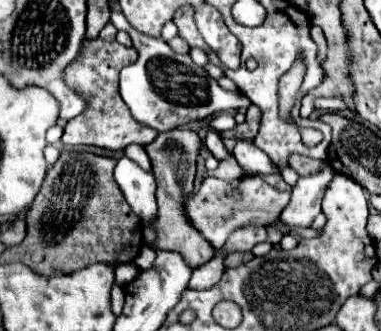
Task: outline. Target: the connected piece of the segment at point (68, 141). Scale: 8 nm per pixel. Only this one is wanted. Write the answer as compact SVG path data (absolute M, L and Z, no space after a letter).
M106 24L96 40L84 42L84 50L78 62L72 62L66 68L66 82L72 88L76 88L80 94L84 94L90 102L86 112L68 120L64 128L64 136L62 136L62 144L66 146L82 144L82 146L98 146L98 148L106 148L112 152L120 152L132 142L146 146L158 136L158 132L150 130L150 126L142 126L140 122L134 122L128 106L120 98L118 74L124 66L132 64L138 58L138 54L134 52L134 48L124 48L122 44L118 44L116 32L118 30L114 24Z

